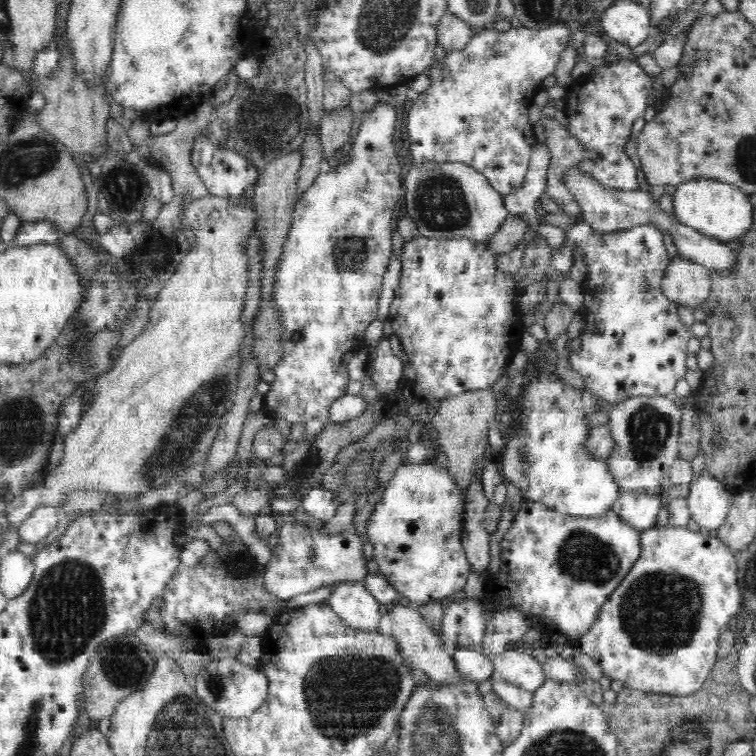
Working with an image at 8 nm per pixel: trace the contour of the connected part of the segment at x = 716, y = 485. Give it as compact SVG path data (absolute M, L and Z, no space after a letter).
M706 470L690 483L686 501L691 512L691 520L698 524L700 530L717 530L726 522L732 491Z

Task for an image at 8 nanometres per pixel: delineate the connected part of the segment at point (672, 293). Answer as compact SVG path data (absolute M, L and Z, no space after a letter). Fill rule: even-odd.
M677 257L666 268L665 278L661 280L661 291L677 305L697 308L710 294L711 283L710 272L704 266Z

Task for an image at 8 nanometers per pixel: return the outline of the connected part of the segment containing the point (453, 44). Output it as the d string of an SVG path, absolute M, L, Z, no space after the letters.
M446 12L437 24L437 41L446 51L462 50L472 38L475 28Z

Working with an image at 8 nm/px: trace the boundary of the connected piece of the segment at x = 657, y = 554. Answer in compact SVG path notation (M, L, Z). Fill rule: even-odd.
M656 524L652 528L641 531L641 555L630 572L622 579L622 582L614 589L609 598L598 612L597 619L592 623L590 630L581 636L578 646L584 654L588 654L600 665L606 677L611 681L617 680L625 687L642 691L644 693L670 694L686 697L698 692L707 682L712 672L717 656L718 638L720 631L730 627L730 620L734 620L741 607L741 594L737 583L736 555L718 538L702 536L700 531L690 531L688 527L675 527L674 525Z

